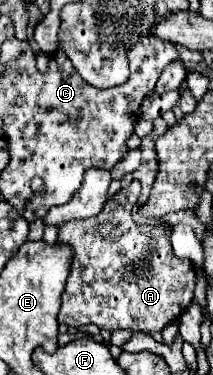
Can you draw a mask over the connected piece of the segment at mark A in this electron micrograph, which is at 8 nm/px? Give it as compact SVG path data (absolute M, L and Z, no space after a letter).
M112 196L105 202L104 208L99 215L94 218L88 218L88 220L70 220L68 224L62 224L60 226L60 234L58 234L58 242L60 244L70 244L74 248L74 258L72 258L72 270L70 270L70 276L66 280L66 290L62 292L62 308L60 308L60 314L58 314L58 322L64 322L72 328L80 328L84 324L96 324L104 330L136 330L136 332L144 332L144 334L154 334L154 332L162 332L170 322L174 322L192 302L192 296L194 296L194 284L196 284L196 272L194 272L194 266L188 258L178 258L174 252L172 252L172 246L170 246L170 232L172 232L172 226L166 224L166 230L152 230L152 226L146 226L146 224L136 224L132 220L132 204L126 202L126 198L122 196Z

